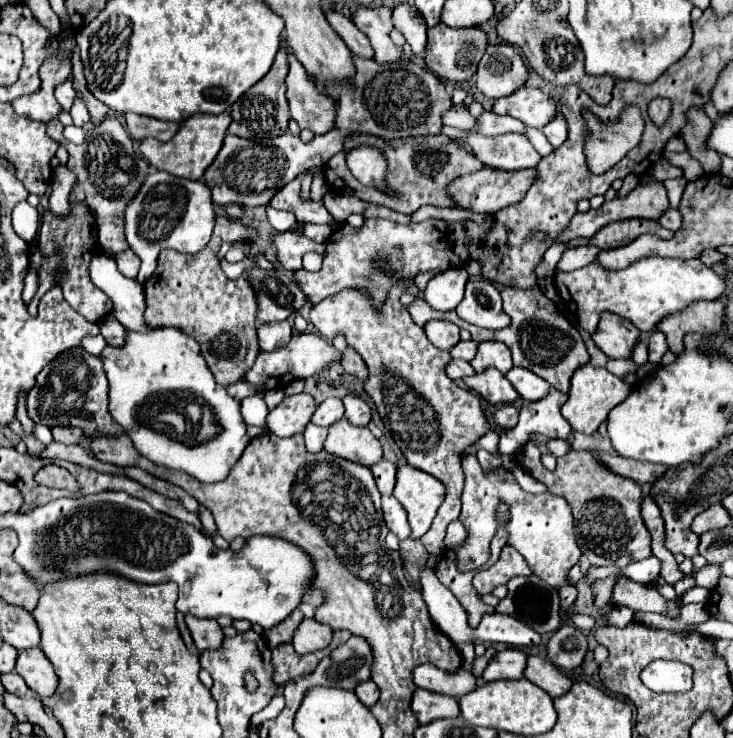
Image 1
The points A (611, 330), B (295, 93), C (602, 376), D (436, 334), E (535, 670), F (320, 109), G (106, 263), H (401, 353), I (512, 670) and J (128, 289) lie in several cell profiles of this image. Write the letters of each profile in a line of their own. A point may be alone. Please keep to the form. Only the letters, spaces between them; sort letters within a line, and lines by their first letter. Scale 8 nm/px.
A
B F
C
D
E
G J
H
I

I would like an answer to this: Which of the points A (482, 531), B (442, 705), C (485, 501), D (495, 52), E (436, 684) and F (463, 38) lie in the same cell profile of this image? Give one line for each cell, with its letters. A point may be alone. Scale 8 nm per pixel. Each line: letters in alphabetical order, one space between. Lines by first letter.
A C
B
D
E
F

